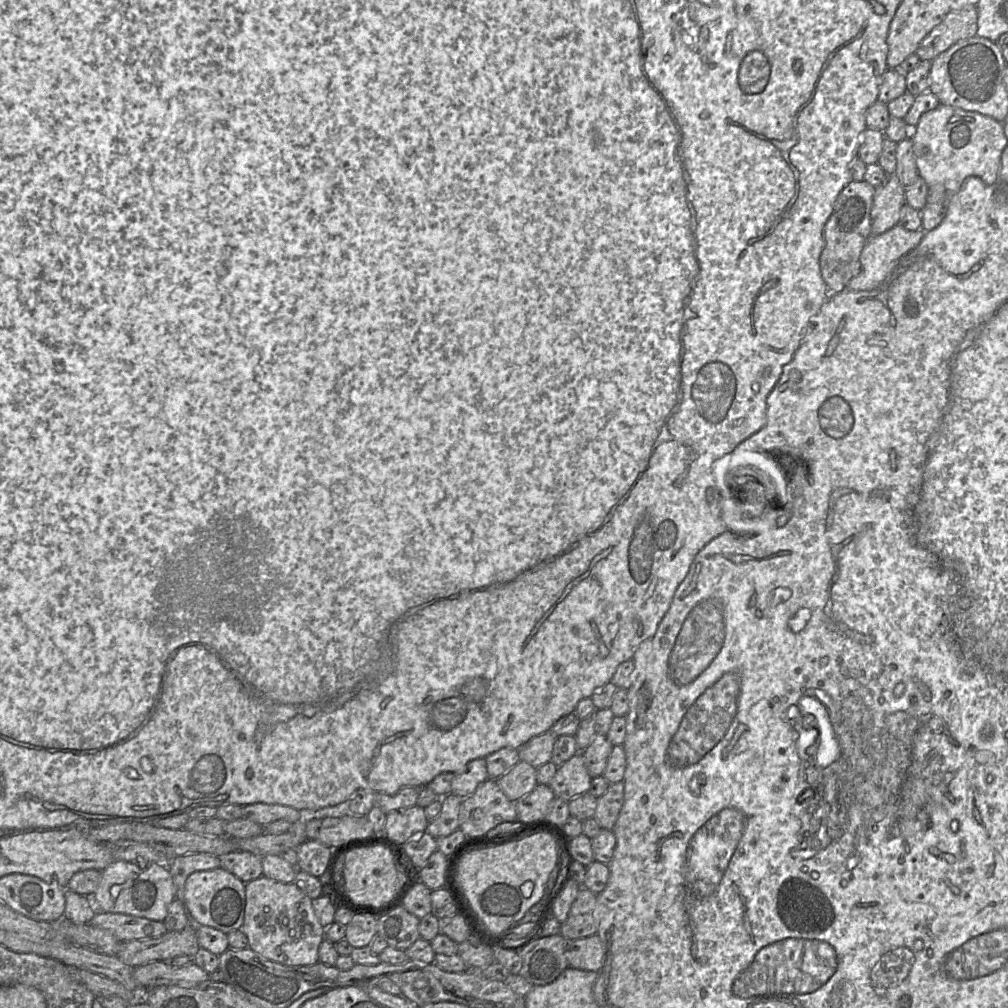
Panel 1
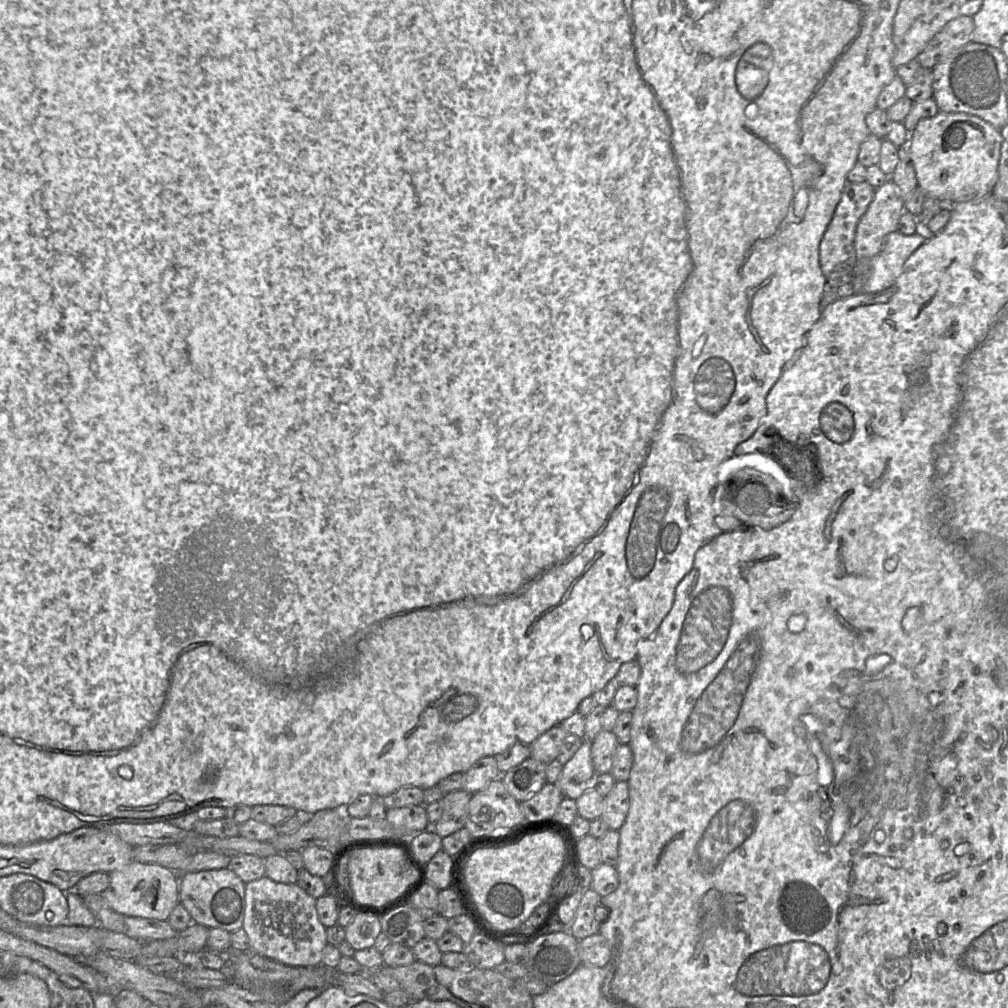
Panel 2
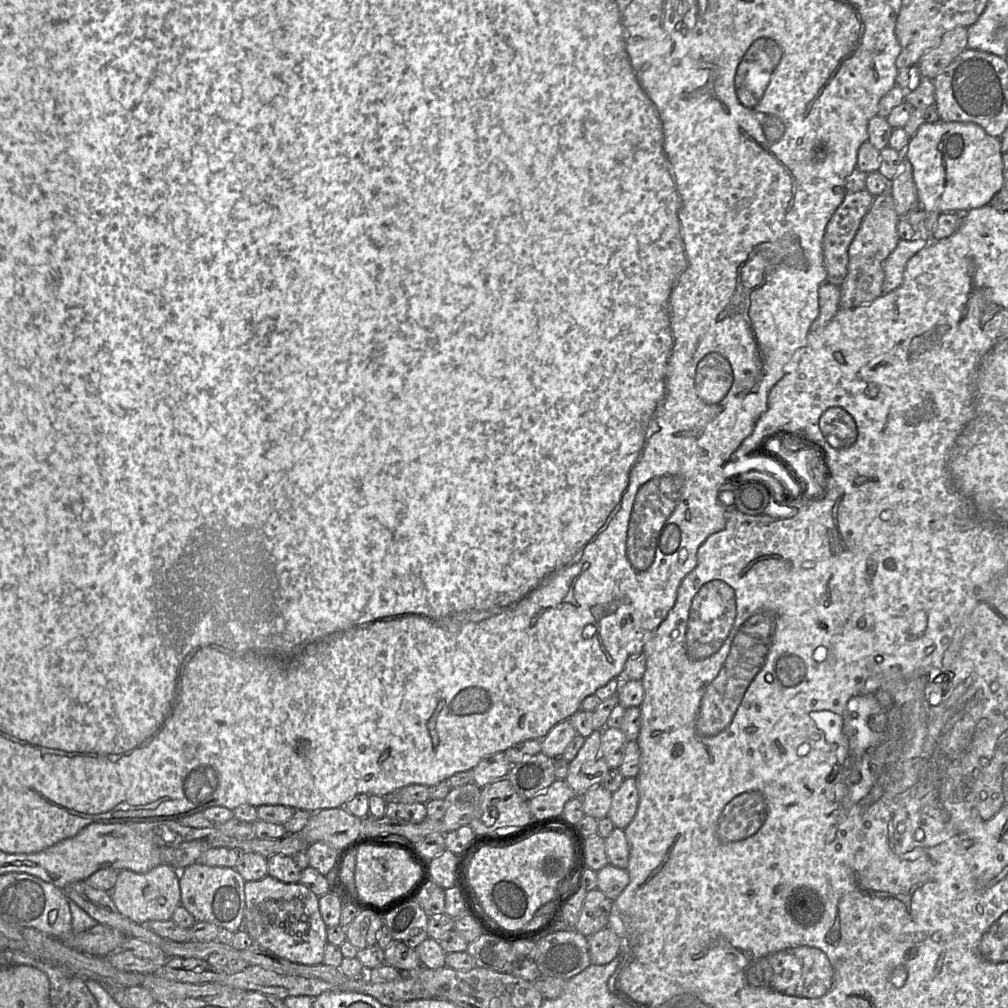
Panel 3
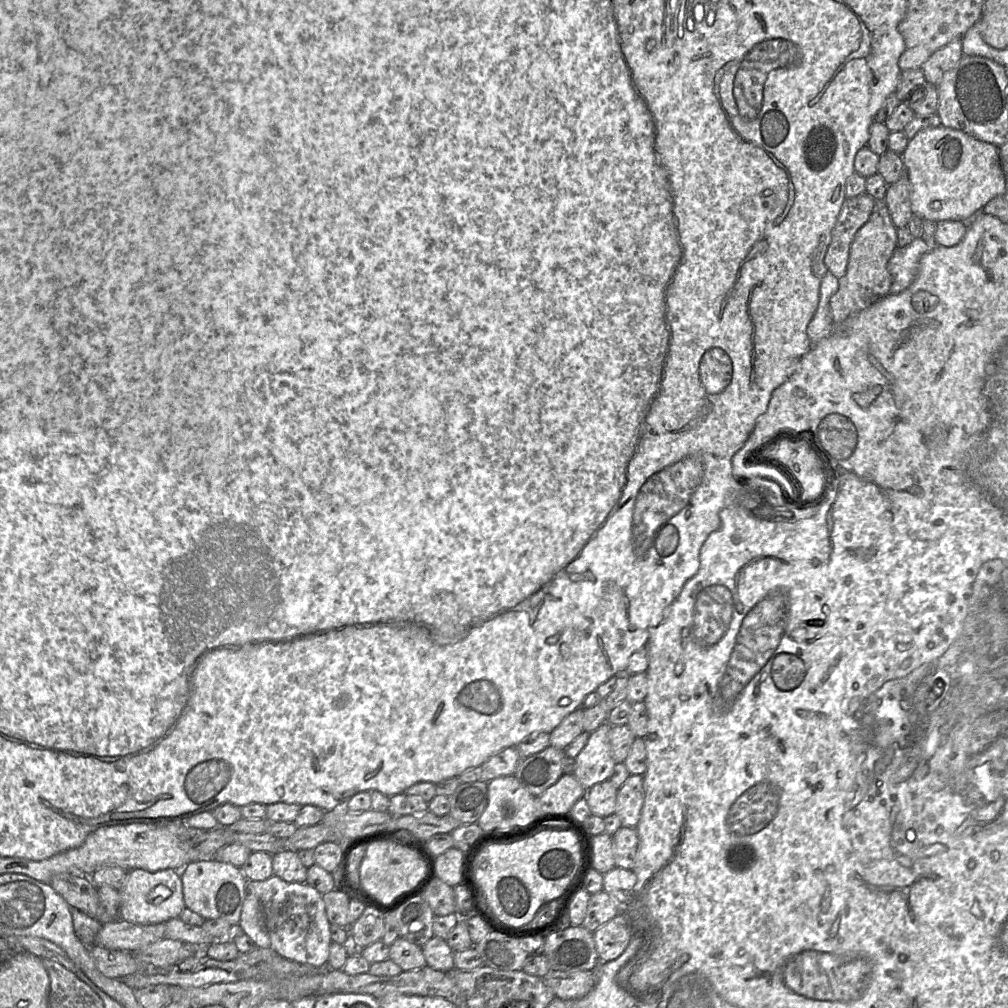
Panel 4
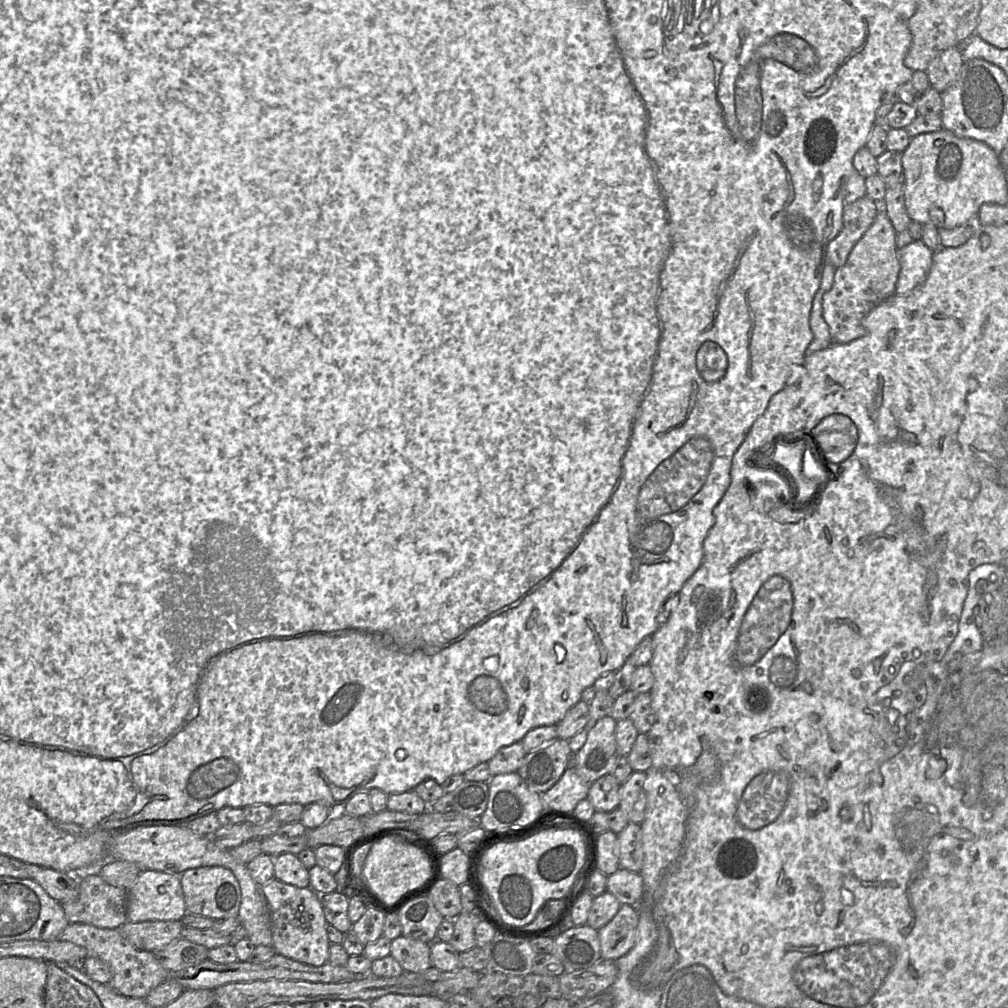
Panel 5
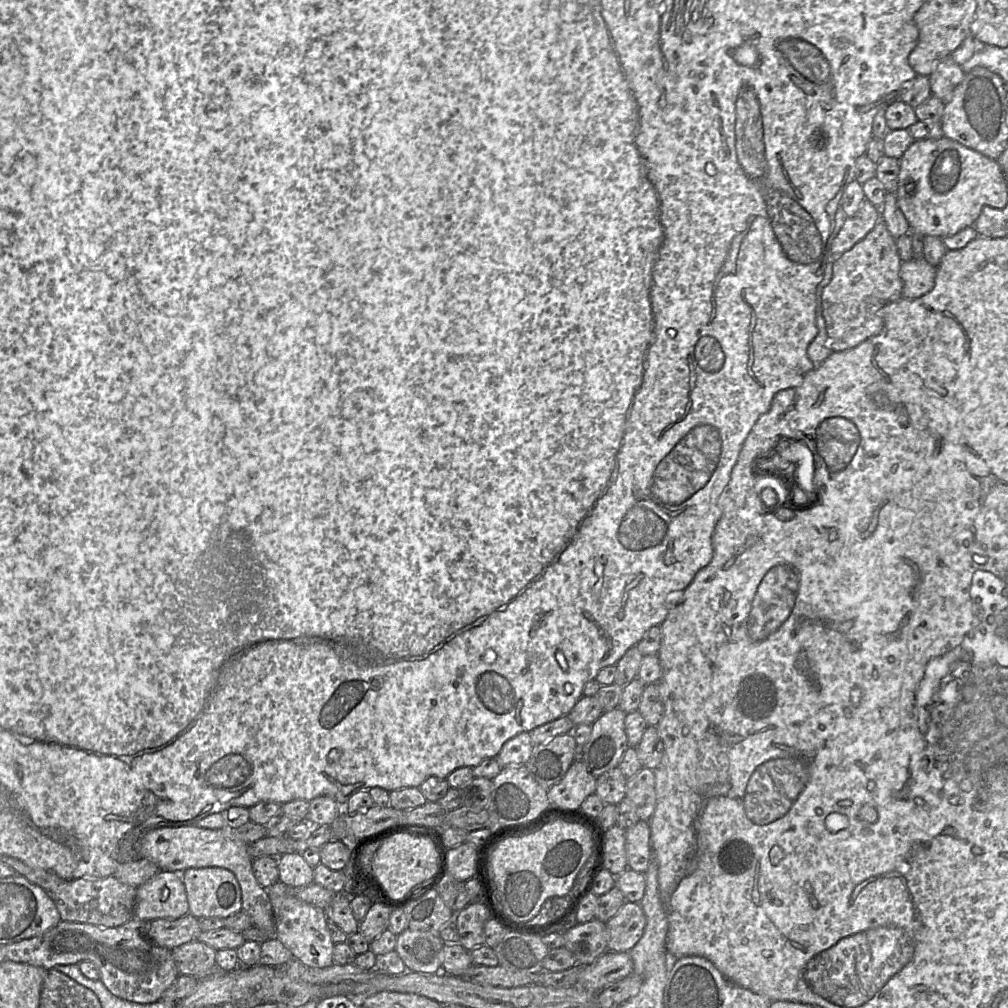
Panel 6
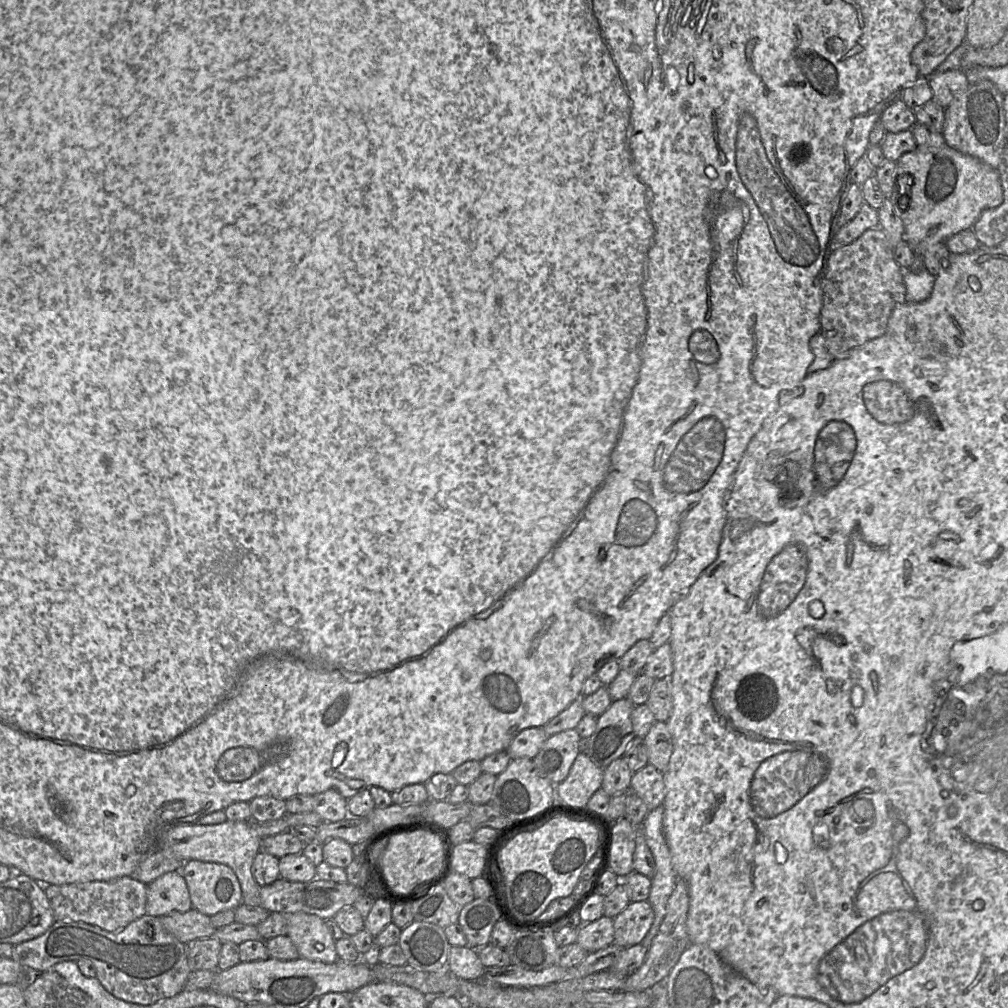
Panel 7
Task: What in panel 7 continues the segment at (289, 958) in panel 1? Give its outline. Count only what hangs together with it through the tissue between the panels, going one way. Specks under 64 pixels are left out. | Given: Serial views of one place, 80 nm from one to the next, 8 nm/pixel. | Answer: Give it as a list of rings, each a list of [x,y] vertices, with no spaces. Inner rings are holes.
[[[303,912],[284,913],[287,920],[287,936],[296,946],[299,956],[327,964],[338,960],[335,942],[325,920]]]

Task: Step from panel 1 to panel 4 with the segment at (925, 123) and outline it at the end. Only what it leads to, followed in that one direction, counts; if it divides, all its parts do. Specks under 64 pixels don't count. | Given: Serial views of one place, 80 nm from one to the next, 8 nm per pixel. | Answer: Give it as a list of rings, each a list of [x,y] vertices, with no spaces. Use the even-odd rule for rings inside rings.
[[[942,125],[923,129],[909,140],[901,156],[905,174],[910,182],[912,213],[923,220],[936,223],[946,220],[969,222],[989,201],[1002,195],[1006,189],[1006,178],[999,158],[999,148],[959,130]]]

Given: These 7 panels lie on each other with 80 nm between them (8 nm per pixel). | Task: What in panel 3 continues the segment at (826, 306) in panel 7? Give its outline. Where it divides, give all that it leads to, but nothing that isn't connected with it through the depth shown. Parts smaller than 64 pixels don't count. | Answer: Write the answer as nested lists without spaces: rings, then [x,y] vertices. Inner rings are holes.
[[[889,191],[874,197],[848,249],[848,272],[840,286],[839,307],[841,309],[868,305],[883,295],[882,285],[885,277],[883,262],[896,248],[899,241],[898,220],[899,216],[895,211],[894,201]]]

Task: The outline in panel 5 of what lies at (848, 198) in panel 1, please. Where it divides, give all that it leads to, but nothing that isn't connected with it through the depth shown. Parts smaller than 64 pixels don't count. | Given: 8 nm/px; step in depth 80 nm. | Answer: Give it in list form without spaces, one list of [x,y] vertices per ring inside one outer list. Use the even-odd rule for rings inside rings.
[[[866,195],[852,204],[845,205],[842,228],[827,246],[827,262],[835,268],[843,266],[856,243],[874,222],[879,211],[880,205]]]

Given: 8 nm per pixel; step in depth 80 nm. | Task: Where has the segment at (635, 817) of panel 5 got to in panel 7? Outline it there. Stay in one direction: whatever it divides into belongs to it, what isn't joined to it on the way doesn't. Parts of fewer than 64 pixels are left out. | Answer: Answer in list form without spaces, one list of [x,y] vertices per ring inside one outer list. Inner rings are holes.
[[[651,764],[633,773],[630,790],[647,805],[649,811],[663,804],[666,796],[664,774]]]

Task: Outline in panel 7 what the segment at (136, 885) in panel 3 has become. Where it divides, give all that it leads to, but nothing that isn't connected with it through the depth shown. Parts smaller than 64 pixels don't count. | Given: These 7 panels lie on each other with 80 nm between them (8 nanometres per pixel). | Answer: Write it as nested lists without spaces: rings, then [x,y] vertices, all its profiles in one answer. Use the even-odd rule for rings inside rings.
[[[180,871],[167,872],[147,884],[147,915],[161,917],[189,909],[192,909],[192,904]]]

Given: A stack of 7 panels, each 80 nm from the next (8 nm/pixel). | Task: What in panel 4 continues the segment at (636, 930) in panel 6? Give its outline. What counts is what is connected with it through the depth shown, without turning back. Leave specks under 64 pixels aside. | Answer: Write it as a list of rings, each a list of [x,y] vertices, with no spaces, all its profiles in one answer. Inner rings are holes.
[[[621,912],[593,933],[599,962],[618,958],[633,936],[627,923],[626,912]]]

